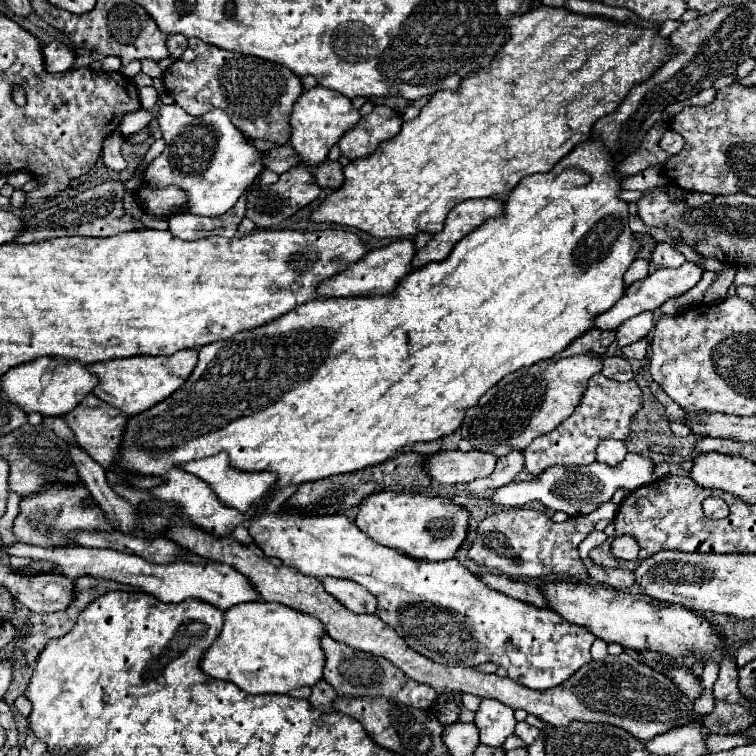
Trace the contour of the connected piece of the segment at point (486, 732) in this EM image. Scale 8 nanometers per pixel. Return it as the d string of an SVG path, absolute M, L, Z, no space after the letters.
M485 698L475 714L475 726L479 728L479 740L487 746L501 746L509 734L515 732L513 710L497 700Z

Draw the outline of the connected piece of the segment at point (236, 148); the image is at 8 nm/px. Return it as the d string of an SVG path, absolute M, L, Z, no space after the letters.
M161 104L157 112L157 120L161 122L181 122L185 120L185 140L183 140L183 126L179 132L163 130L167 144L163 154L159 154L147 168L145 168L145 184L151 188L165 188L177 186L187 194L187 206L175 214L197 214L217 218L225 214L229 208L235 206L239 196L255 182L257 174L263 170L259 150L247 144L247 138L231 124L229 116L221 110L211 110L199 118L189 116L177 104Z

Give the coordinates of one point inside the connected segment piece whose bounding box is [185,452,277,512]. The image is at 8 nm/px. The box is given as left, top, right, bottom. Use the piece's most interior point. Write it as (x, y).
(238, 489)

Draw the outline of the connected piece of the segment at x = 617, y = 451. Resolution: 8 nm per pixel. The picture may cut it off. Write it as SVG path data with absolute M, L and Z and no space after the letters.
M601 440L597 446L597 462L603 462L607 466L615 466L619 464L627 454L625 444L617 442L617 440Z

